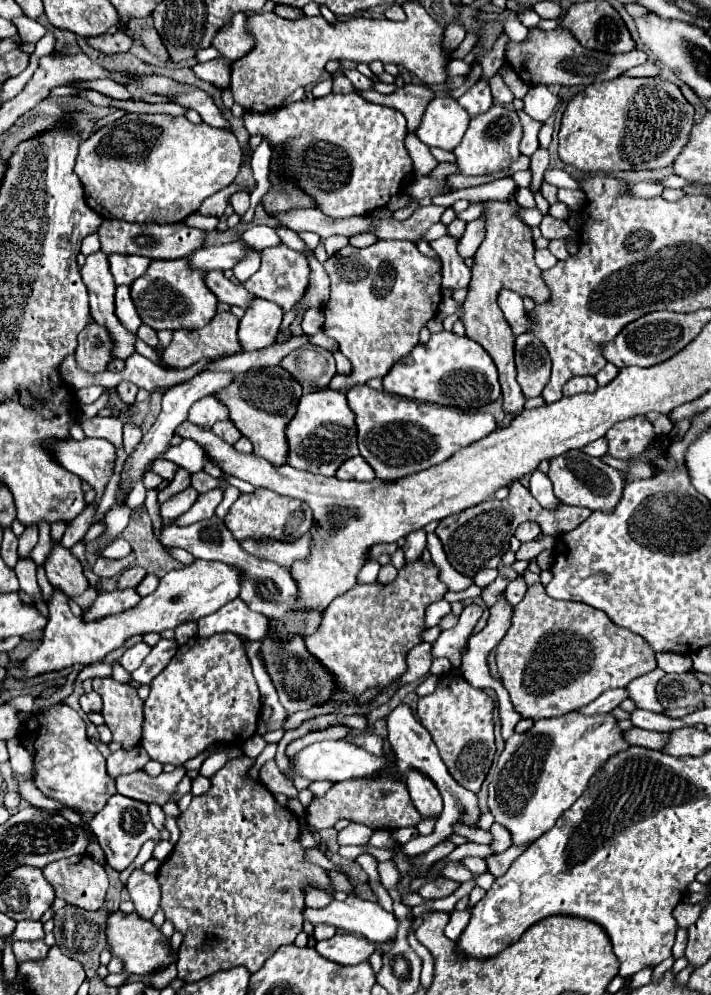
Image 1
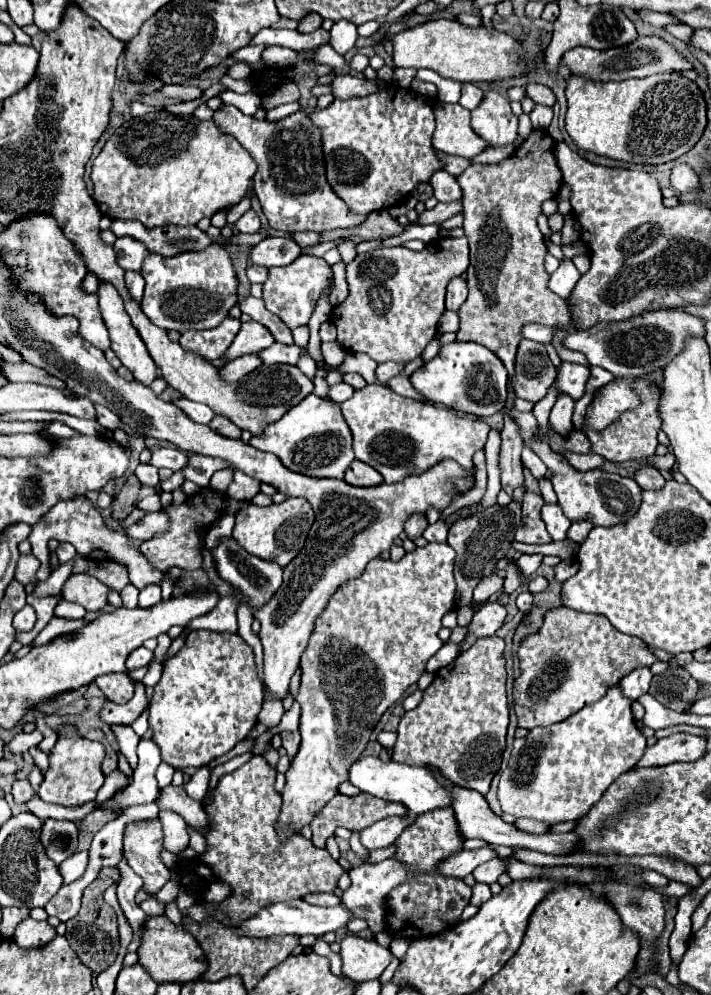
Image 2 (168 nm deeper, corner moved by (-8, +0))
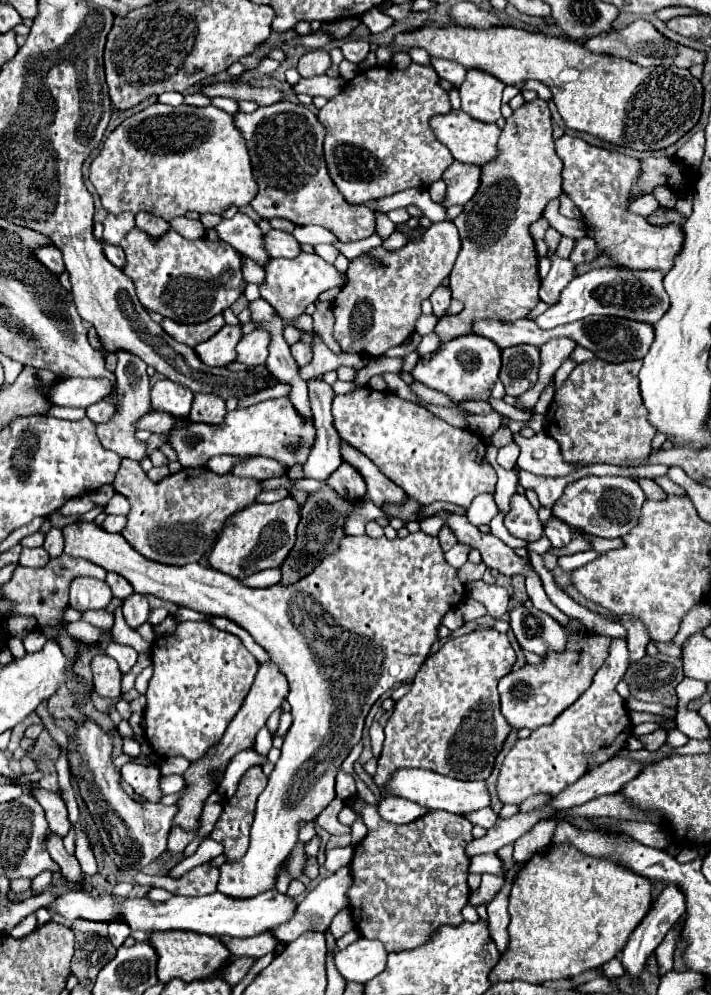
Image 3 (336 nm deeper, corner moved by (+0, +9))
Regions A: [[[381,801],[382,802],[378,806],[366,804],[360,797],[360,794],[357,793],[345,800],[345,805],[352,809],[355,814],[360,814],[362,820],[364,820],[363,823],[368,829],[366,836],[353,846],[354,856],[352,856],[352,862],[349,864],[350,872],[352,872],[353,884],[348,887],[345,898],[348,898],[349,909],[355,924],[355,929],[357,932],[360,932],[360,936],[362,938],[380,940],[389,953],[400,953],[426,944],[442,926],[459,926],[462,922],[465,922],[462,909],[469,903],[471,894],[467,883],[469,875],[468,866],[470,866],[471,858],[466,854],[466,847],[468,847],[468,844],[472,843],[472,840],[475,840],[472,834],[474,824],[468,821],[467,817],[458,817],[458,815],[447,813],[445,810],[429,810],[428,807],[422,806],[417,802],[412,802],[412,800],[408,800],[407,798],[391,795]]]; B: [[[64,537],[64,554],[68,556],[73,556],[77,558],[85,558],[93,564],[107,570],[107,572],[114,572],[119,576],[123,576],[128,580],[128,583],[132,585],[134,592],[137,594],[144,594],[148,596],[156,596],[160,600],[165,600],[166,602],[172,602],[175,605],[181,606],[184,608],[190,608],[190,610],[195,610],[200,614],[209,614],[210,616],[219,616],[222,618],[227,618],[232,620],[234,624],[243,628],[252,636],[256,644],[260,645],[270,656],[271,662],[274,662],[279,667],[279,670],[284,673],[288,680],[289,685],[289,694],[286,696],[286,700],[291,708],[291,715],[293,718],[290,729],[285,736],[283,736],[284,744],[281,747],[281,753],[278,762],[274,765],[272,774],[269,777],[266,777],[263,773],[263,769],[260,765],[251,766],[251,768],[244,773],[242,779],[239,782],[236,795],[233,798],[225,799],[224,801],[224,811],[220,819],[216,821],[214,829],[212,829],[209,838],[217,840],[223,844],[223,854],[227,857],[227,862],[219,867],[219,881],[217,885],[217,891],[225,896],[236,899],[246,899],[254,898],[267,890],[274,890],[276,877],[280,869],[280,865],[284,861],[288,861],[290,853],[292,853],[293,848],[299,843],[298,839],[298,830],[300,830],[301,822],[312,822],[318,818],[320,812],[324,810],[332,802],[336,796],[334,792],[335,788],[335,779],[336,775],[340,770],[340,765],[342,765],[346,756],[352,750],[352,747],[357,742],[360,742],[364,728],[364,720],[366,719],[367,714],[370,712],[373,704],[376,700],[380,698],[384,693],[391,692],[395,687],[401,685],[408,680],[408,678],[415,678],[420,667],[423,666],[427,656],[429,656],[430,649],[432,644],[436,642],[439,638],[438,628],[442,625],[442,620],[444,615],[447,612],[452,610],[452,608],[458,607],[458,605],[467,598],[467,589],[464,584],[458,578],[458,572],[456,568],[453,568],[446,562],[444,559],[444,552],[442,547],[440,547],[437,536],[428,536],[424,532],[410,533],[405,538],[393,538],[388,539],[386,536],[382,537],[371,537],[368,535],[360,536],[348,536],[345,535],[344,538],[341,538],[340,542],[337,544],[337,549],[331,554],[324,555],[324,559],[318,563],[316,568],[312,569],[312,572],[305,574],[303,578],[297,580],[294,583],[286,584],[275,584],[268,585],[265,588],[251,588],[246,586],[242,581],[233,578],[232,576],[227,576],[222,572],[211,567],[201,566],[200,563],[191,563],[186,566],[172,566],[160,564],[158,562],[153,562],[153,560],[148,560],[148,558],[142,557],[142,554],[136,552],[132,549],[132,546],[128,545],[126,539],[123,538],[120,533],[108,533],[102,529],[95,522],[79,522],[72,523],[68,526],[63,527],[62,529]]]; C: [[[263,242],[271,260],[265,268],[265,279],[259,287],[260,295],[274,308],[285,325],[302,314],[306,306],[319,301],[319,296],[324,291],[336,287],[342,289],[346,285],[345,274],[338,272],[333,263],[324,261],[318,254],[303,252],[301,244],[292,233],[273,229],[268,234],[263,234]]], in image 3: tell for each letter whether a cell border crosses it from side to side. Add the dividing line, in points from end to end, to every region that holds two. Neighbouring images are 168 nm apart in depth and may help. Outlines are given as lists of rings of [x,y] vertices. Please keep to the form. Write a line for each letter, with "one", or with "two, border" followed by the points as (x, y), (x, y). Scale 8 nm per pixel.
A: two, border (377, 806), (377, 813), (383, 819), (399, 824), (417, 820), (429, 810)
B: two, border (268, 777), (255, 802), (252, 821), (249, 827), (247, 849), (240, 857), (228, 860)
C: two, border (302, 252), (290, 258), (273, 257), (271, 259)

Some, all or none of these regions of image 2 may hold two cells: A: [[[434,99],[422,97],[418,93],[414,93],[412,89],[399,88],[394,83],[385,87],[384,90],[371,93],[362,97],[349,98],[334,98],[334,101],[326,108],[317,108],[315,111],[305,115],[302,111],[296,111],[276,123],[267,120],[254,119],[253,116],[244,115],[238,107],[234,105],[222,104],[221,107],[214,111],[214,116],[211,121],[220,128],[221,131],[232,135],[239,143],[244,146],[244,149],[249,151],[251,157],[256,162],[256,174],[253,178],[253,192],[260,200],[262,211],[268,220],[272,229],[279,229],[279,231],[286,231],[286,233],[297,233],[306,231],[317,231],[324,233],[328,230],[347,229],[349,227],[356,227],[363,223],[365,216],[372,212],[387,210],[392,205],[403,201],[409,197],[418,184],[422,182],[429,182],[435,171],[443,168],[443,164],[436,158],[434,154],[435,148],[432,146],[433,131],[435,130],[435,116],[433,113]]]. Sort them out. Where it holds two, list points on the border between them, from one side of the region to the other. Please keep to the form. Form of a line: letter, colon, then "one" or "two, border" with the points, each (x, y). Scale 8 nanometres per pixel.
A: two, border (307, 115), (320, 131), (324, 178), (351, 212), (364, 216)

